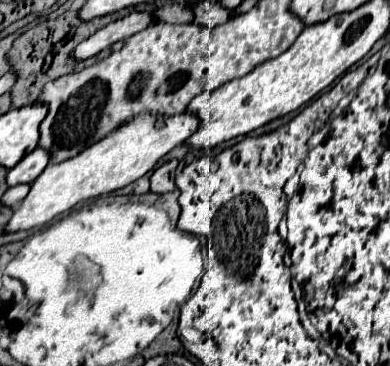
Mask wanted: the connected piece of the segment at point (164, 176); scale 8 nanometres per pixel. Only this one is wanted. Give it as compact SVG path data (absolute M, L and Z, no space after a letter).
M169 161L169 163L161 165L151 175L151 191L153 193L171 193L171 191L175 191L175 169L177 169L177 161Z

